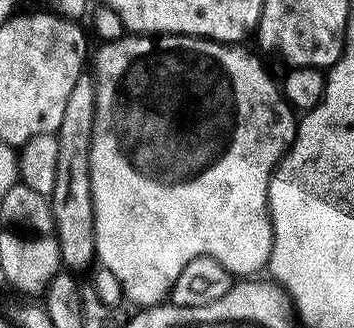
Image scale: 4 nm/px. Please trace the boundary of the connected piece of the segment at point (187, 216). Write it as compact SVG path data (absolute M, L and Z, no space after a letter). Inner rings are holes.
M128 33L122 39L113 39L103 44L104 48L96 55L96 71L94 70L94 78L96 85L96 109L93 113L93 133L92 145L89 149L89 169L91 171L92 184L92 207L93 217L95 219L95 258L98 260L99 266L110 269L110 273L114 273L114 277L118 277L118 281L124 290L124 298L130 304L137 303L135 306L140 309L147 309L163 304L169 298L174 281L178 281L178 273L182 273L182 269L186 269L186 265L190 265L190 261L194 261L194 257L214 257L214 261L218 261L227 271L231 271L236 277L252 277L255 271L260 271L269 266L272 257L272 217L268 209L268 183L272 180L272 173L276 169L277 163L284 158L286 152L291 148L292 143L296 139L296 129L298 126L297 116L294 114L293 108L287 99L284 98L281 88L274 80L268 76L266 68L260 64L261 56L259 54L251 55L244 48L244 45L229 45L226 43L218 43L214 39L205 39L195 35L162 35L157 34L155 37L143 33Z

